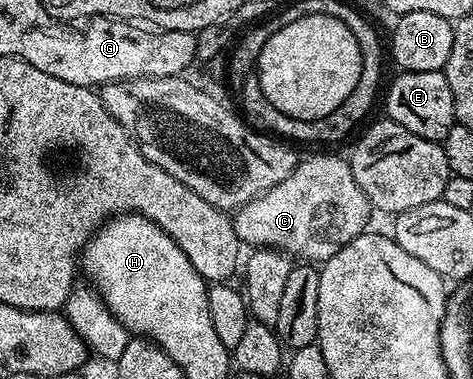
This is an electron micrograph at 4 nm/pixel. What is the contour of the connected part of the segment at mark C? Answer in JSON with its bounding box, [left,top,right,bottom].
[232,155,370,265]

